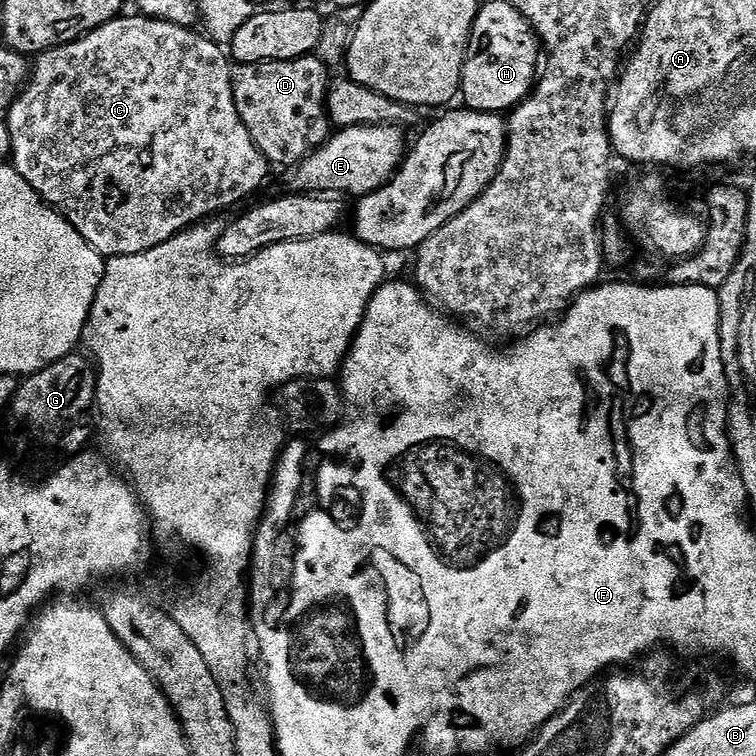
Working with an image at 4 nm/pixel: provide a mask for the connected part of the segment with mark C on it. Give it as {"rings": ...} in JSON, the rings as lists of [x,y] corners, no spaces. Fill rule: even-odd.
{"rings":[[[143,14],[131,15],[121,15],[106,22],[101,28],[79,36],[74,42],[59,44],[57,48],[47,48],[39,53],[31,65],[23,92],[8,107],[6,113],[12,139],[12,167],[18,170],[18,174],[22,174],[22,178],[26,178],[26,182],[30,182],[30,186],[45,202],[51,204],[56,211],[64,213],[74,230],[78,230],[78,234],[82,234],[82,238],[86,238],[86,242],[90,242],[90,246],[94,246],[94,250],[98,250],[105,258],[142,254],[152,247],[162,246],[162,242],[174,238],[185,228],[215,217],[223,208],[258,191],[270,171],[268,159],[262,154],[254,138],[250,138],[250,130],[246,130],[232,97],[233,65],[230,63],[229,53],[199,31],[165,20],[154,20]]]}

